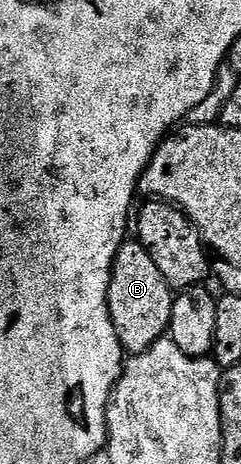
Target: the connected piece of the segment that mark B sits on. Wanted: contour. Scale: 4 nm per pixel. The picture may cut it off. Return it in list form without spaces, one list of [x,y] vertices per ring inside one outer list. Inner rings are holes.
[[[125,242],[119,248],[115,265],[111,268],[107,305],[117,338],[128,353],[149,350],[149,346],[168,335],[173,310],[173,289],[165,282],[161,270],[157,270],[157,262],[153,262],[142,244]]]

